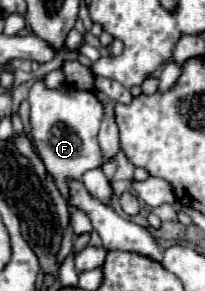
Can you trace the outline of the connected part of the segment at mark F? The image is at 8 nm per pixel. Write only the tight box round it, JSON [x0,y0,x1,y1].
[30,80,104,198]

